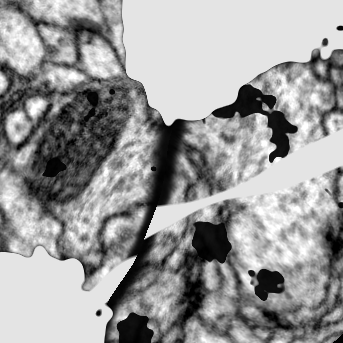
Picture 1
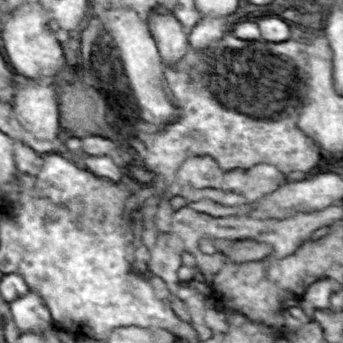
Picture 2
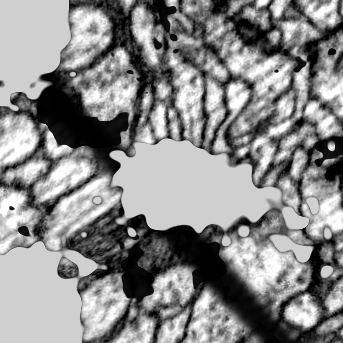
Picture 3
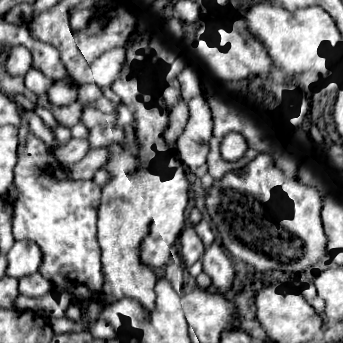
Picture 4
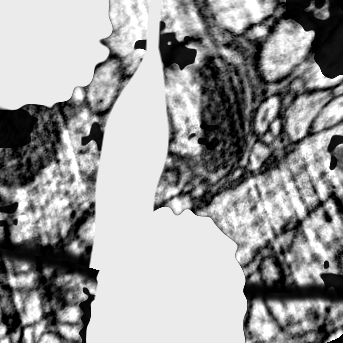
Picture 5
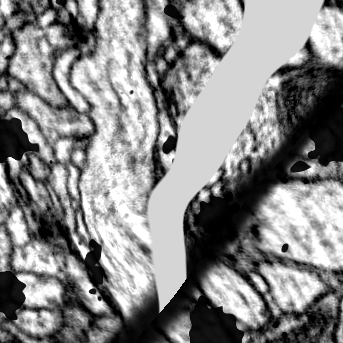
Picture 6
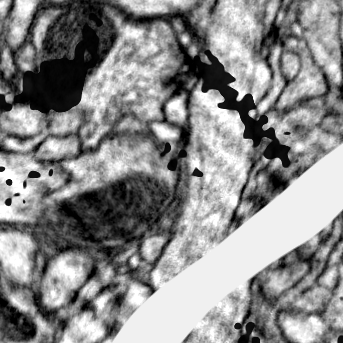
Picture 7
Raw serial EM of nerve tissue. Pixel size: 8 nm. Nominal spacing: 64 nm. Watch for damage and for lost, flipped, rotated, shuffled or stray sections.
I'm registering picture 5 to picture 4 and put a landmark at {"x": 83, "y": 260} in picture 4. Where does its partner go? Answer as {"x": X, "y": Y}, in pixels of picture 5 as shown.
{"x": 329, "y": 219}

